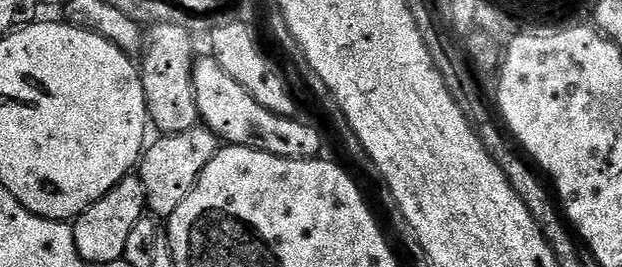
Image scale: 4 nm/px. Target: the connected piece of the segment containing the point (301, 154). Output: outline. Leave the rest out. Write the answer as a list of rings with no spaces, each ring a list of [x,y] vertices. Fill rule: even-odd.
[[[214,56],[200,57],[195,64],[193,82],[199,117],[208,130],[212,130],[224,143],[233,146],[248,146],[273,156],[281,156],[289,160],[305,160],[318,158],[323,146],[323,138],[307,122],[298,122],[298,117],[286,118],[280,114],[269,112],[269,108],[257,104],[221,64],[217,64]]]

